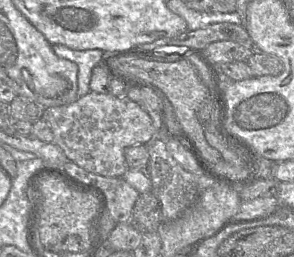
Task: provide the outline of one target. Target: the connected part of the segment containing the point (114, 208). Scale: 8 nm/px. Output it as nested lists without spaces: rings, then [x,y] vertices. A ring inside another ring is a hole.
[[[70,160],[63,168],[80,183],[94,188],[104,196],[106,211],[117,224],[130,223],[133,207],[140,194],[123,177],[98,175]]]

